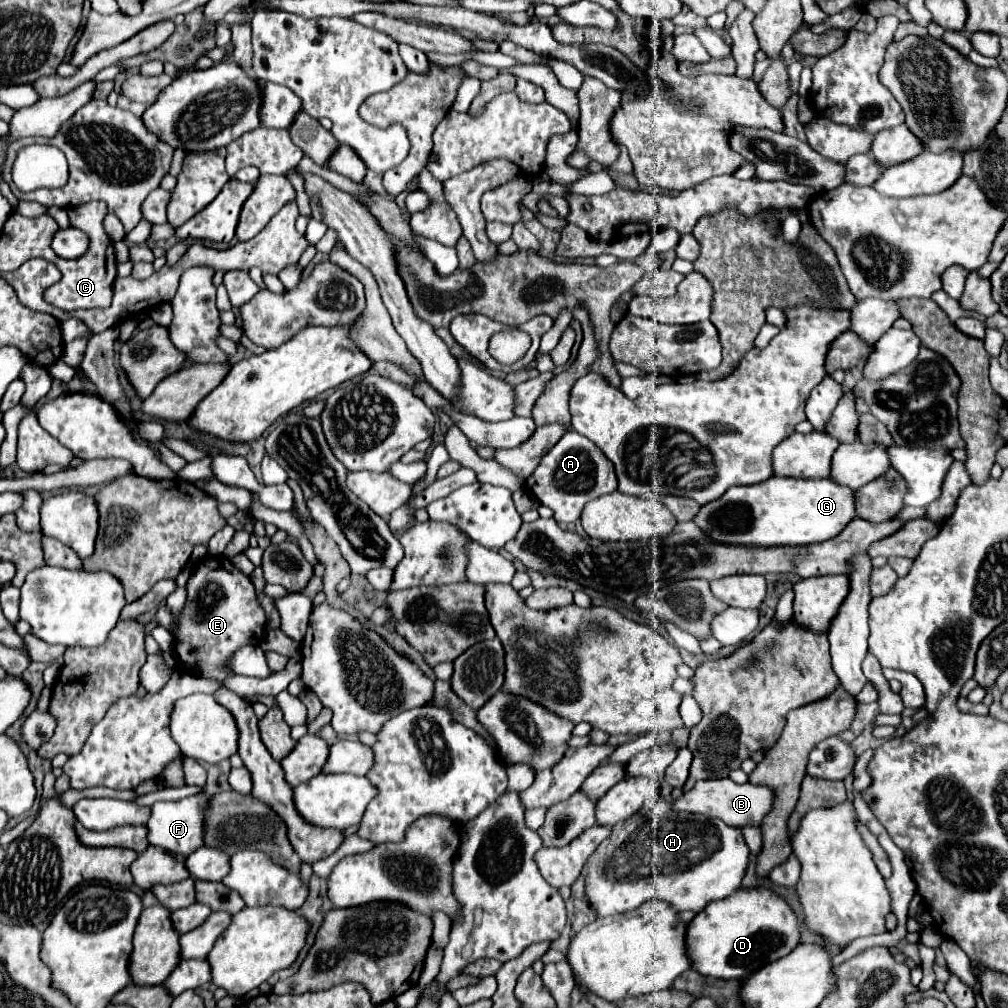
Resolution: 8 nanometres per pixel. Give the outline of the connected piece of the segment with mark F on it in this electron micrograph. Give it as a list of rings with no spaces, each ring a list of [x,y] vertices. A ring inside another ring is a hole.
[[[201,792],[195,796],[183,798],[179,802],[155,802],[153,814],[147,822],[149,844],[161,846],[173,854],[183,854],[183,856],[189,856],[197,848],[201,848],[205,838],[205,808],[209,808],[209,800],[211,796]]]

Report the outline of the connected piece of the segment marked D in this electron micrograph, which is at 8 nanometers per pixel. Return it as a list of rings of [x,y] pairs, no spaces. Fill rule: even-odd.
[[[745,888],[725,900],[707,904],[689,924],[687,944],[695,970],[717,978],[747,978],[757,968],[787,956],[801,942],[793,908],[769,888]]]

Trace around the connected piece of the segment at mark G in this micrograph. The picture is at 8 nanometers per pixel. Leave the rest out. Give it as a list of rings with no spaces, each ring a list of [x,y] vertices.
[[[773,476],[753,486],[733,486],[719,500],[705,504],[695,516],[697,526],[715,542],[755,546],[801,546],[825,542],[855,518],[855,490],[831,478],[793,480]]]

